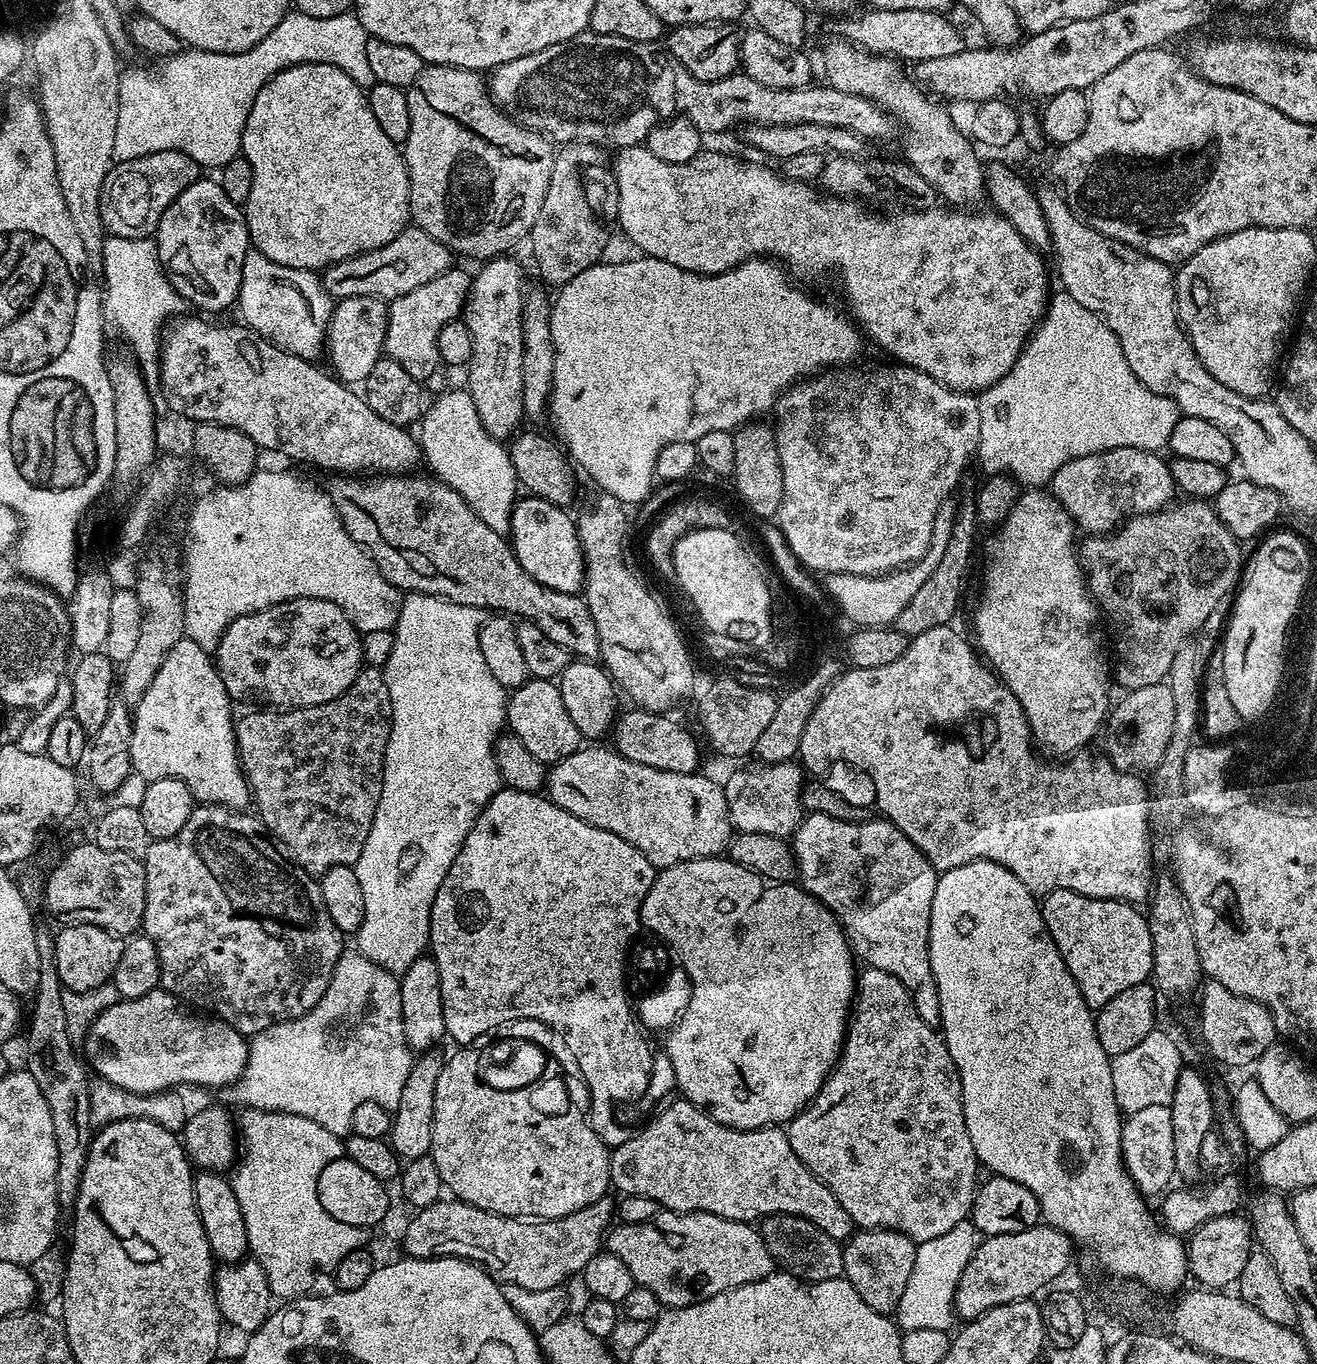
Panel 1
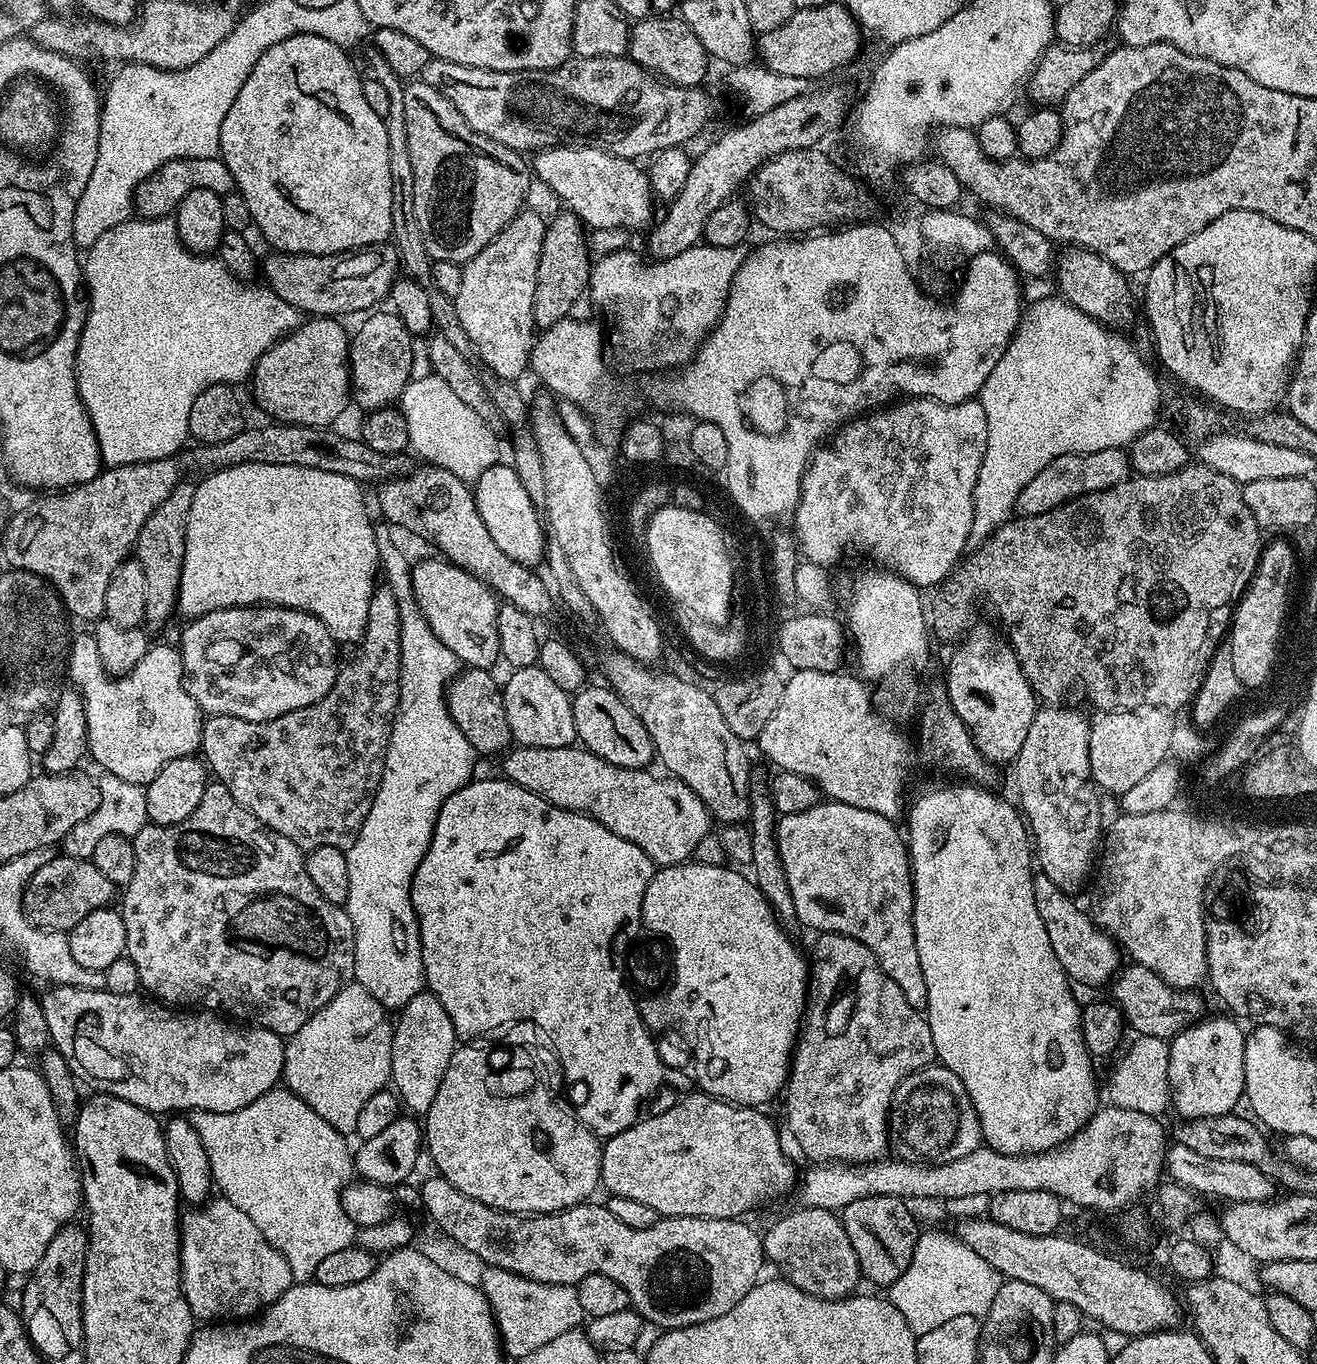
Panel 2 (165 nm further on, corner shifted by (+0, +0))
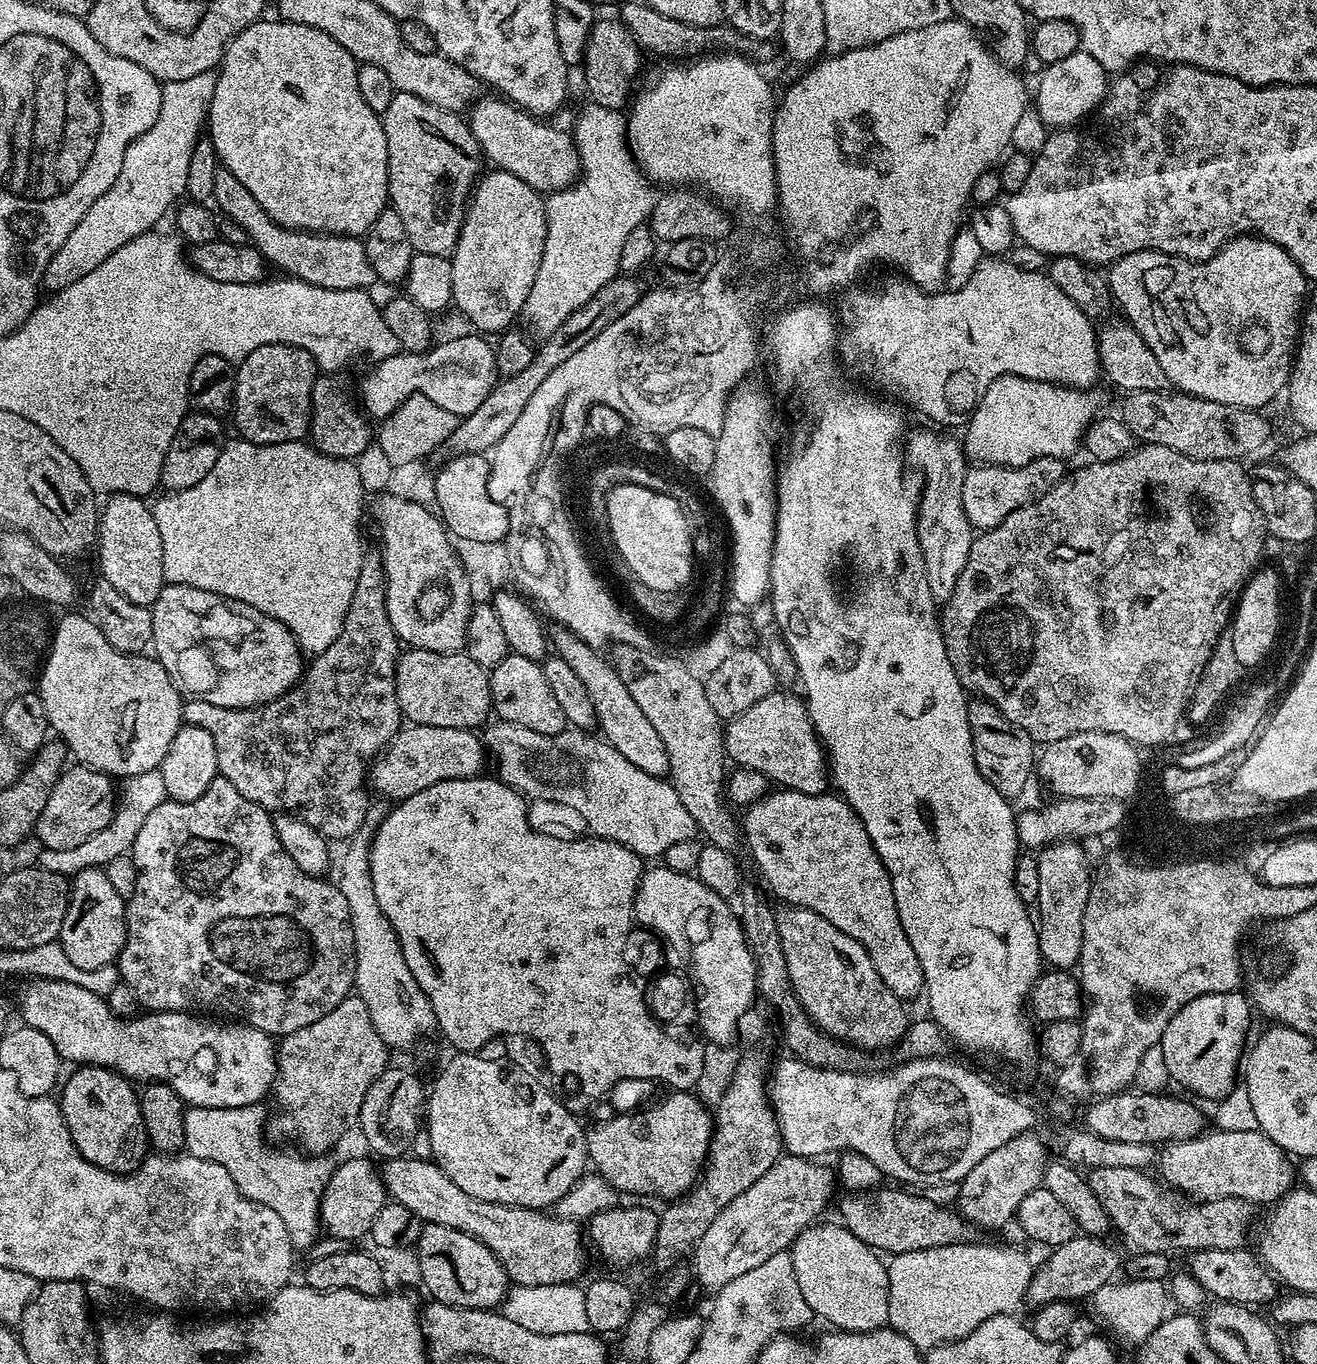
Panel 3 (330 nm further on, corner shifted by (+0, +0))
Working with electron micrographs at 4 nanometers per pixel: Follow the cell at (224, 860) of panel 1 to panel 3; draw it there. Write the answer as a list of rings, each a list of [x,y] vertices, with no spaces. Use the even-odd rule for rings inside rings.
[[[217,774],[206,794],[202,794],[202,798],[194,798],[194,802],[166,799],[155,807],[134,839],[130,857],[137,868],[137,884],[132,896],[126,900],[126,938],[118,967],[121,981],[134,990],[141,1009],[193,1014],[225,1012],[228,1015],[225,1017],[235,1018],[273,1038],[279,1038],[294,1030],[302,1030],[302,1026],[310,1026],[310,1022],[318,1022],[318,1018],[330,1014],[330,1010],[334,1010],[334,1006],[338,1006],[353,991],[356,983],[354,926],[350,922],[350,906],[346,906],[342,890],[333,881],[331,884],[328,878],[311,876],[298,870],[294,858],[290,858],[290,854],[282,850],[282,842],[278,842],[276,825],[269,809],[250,802],[250,798],[242,798],[242,794],[238,794],[238,789],[226,777]]]

